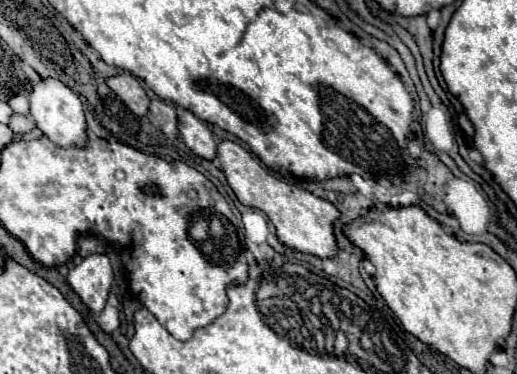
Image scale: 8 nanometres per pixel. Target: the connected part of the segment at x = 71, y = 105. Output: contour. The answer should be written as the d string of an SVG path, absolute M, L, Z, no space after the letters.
M42 79L40 83L32 85L32 93L28 95L32 117L44 135L56 143L58 147L86 147L86 115L82 101L76 93L72 93L66 85L56 79Z

